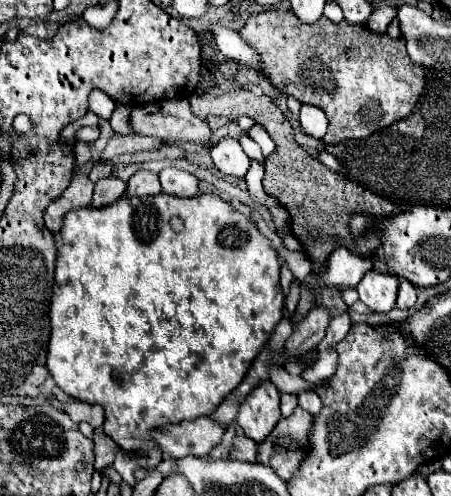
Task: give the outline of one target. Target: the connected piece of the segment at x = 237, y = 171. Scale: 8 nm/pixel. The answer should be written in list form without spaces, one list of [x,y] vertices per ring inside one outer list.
[[[223,138],[221,142],[217,142],[211,148],[211,158],[213,158],[213,164],[223,174],[235,176],[239,180],[245,178],[245,174],[247,174],[247,170],[251,166],[251,160],[243,152],[241,144],[237,140],[233,140],[233,138]]]

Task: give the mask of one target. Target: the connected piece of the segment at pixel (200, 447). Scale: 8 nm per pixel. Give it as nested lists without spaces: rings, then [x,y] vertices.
[[[195,418],[179,424],[165,424],[163,428],[157,428],[151,436],[155,444],[173,458],[207,458],[211,448],[215,448],[221,442],[223,432],[225,426],[209,418]]]

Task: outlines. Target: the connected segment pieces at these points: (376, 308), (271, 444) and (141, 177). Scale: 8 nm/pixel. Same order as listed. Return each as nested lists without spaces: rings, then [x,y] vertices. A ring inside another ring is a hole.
[[[369,270],[357,286],[361,302],[373,312],[389,312],[395,308],[399,278],[395,274],[387,276],[377,270]]]
[[[297,408],[289,418],[281,418],[271,436],[257,444],[257,462],[273,468],[277,476],[283,476],[283,480],[289,480],[309,452],[307,438],[311,424],[313,416],[301,408]]]
[[[149,170],[135,172],[127,182],[127,196],[147,196],[147,194],[159,194],[159,192],[161,192],[159,176]]]

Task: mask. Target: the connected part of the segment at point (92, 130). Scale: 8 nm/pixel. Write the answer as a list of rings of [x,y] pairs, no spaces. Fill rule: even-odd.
[[[86,126],[76,132],[75,139],[91,144],[99,137],[99,134],[100,129],[98,126]]]

